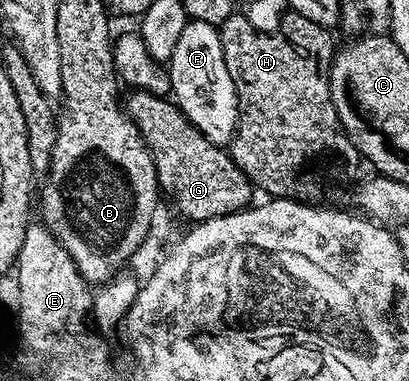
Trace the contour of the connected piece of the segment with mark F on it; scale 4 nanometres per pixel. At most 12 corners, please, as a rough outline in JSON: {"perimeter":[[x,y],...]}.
{"perimeter":[[188,20],[168,62],[172,96],[213,144],[240,103],[220,30]]}

